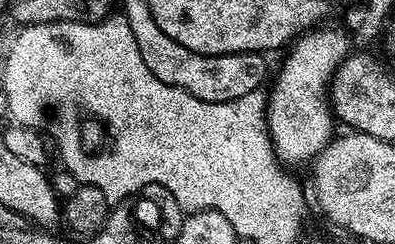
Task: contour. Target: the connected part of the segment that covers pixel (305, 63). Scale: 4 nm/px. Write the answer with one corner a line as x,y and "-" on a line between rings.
320,25
309,30
290,44
286,52
287,60
275,84
273,79
269,87
267,128
271,134
271,143
275,146
275,156
279,162
291,169
295,169
298,163
310,164
336,134
337,120
329,98
331,78
353,46
346,30
338,31
335,27
327,26

